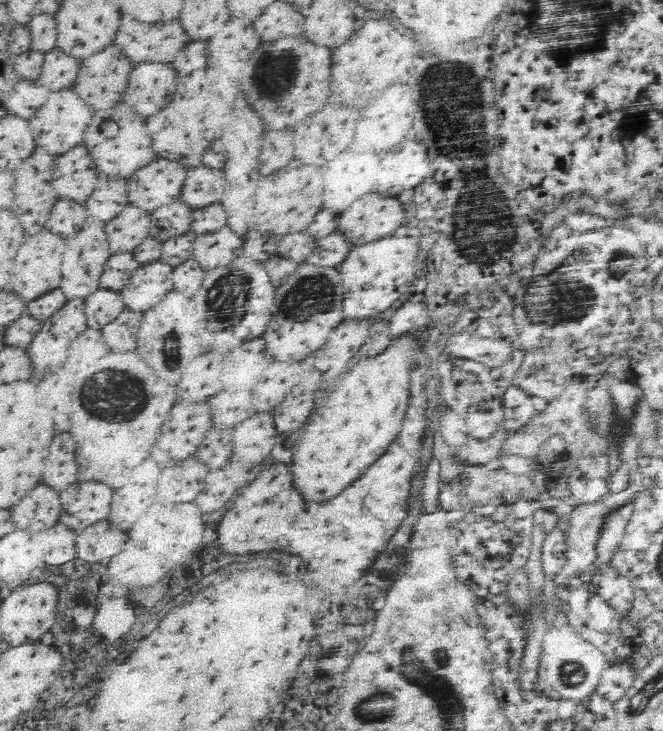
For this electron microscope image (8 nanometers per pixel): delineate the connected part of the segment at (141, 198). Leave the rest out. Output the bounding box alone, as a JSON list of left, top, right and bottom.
[128,161,187,212]

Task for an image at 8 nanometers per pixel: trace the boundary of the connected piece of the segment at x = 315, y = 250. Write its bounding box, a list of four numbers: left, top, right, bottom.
[302,232,351,268]

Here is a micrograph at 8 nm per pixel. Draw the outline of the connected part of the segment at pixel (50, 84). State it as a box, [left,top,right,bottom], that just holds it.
[37,46,80,92]

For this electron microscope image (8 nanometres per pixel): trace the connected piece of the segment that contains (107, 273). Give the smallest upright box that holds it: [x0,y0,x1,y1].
[102,252,141,292]

